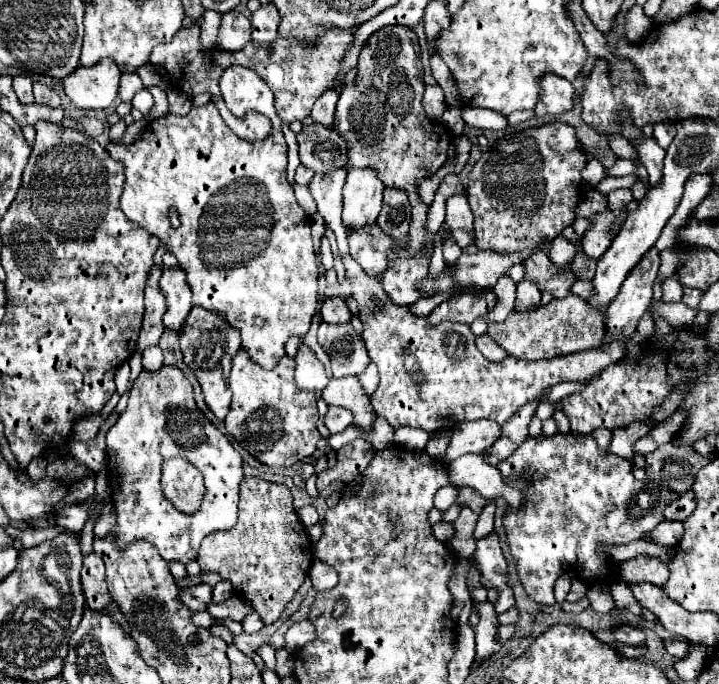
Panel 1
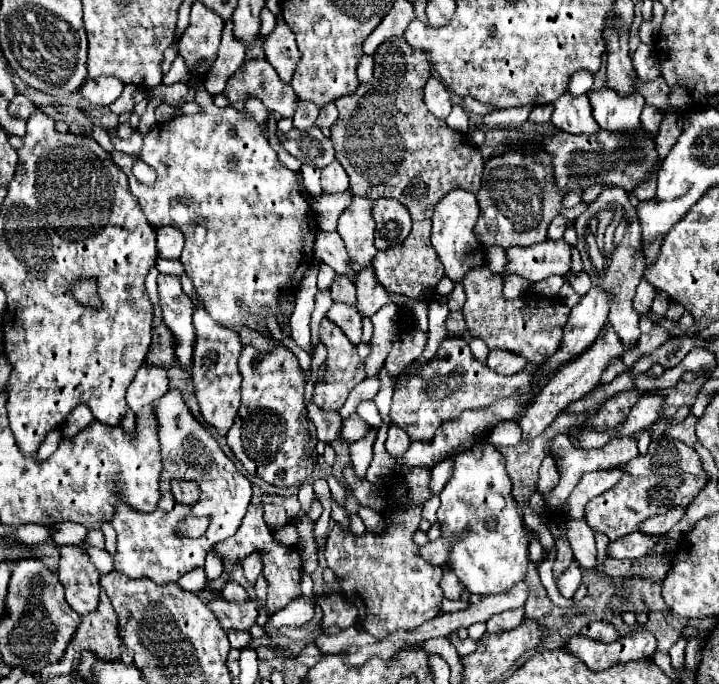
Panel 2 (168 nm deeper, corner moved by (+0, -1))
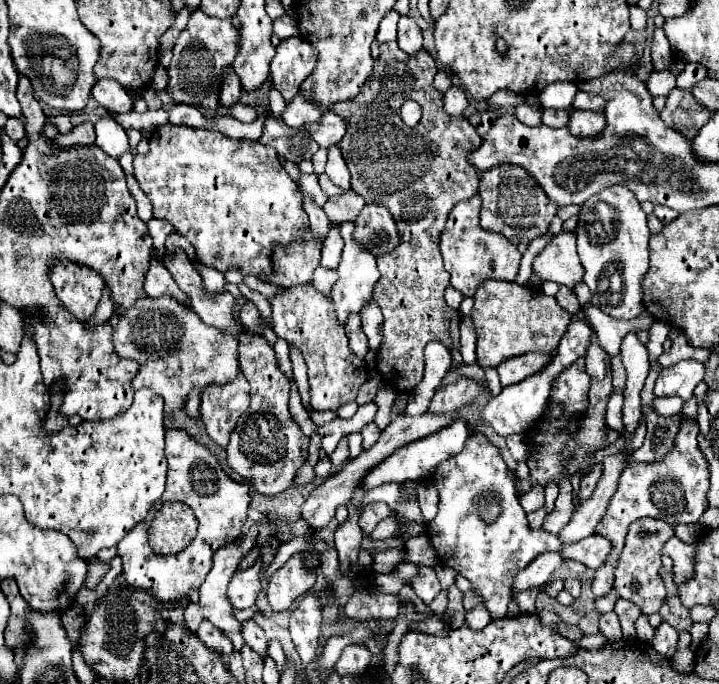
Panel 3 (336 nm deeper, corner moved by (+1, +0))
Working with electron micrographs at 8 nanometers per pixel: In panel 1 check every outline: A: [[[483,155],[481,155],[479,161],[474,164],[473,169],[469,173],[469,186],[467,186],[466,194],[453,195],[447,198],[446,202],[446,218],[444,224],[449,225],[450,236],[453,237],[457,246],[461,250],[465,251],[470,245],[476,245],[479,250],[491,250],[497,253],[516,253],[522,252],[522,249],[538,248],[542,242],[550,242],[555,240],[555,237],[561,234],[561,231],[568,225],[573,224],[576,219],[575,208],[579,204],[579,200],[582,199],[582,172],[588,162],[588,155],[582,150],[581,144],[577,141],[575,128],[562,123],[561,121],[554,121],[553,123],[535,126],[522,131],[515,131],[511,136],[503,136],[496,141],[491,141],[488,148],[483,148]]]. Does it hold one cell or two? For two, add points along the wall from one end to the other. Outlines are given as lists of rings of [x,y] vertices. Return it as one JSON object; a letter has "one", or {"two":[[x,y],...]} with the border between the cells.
{"A":{"two":[[465,195],[473,217],[474,242]]}}

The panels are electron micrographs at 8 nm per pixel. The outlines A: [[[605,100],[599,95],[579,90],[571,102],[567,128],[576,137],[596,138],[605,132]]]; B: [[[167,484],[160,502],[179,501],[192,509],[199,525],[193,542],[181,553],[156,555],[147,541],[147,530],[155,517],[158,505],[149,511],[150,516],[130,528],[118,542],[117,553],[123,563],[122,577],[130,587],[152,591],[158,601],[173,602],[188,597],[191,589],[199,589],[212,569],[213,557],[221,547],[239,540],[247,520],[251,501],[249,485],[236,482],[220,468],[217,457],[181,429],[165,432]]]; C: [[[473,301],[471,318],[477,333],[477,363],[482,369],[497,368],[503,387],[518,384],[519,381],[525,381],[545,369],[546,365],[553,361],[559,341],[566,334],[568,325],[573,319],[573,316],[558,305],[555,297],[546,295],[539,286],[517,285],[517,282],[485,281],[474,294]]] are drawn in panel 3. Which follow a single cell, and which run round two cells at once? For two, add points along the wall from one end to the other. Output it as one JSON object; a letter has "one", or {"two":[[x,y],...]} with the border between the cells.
{"A":{"two":[[571,110],[581,111],[590,109],[592,111],[603,111]]},"B":"one","C":{"two":[[553,354],[535,351],[525,352],[520,355],[511,356],[496,367]]}}

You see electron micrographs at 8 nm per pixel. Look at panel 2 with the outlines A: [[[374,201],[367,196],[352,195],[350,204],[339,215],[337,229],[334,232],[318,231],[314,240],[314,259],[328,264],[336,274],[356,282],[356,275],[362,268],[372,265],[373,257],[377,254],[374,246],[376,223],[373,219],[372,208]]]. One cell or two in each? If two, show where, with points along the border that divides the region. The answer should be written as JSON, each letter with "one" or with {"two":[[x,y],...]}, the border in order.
{"A":{"two":[[336,230],[342,239],[347,252],[348,262],[355,275]]}}

